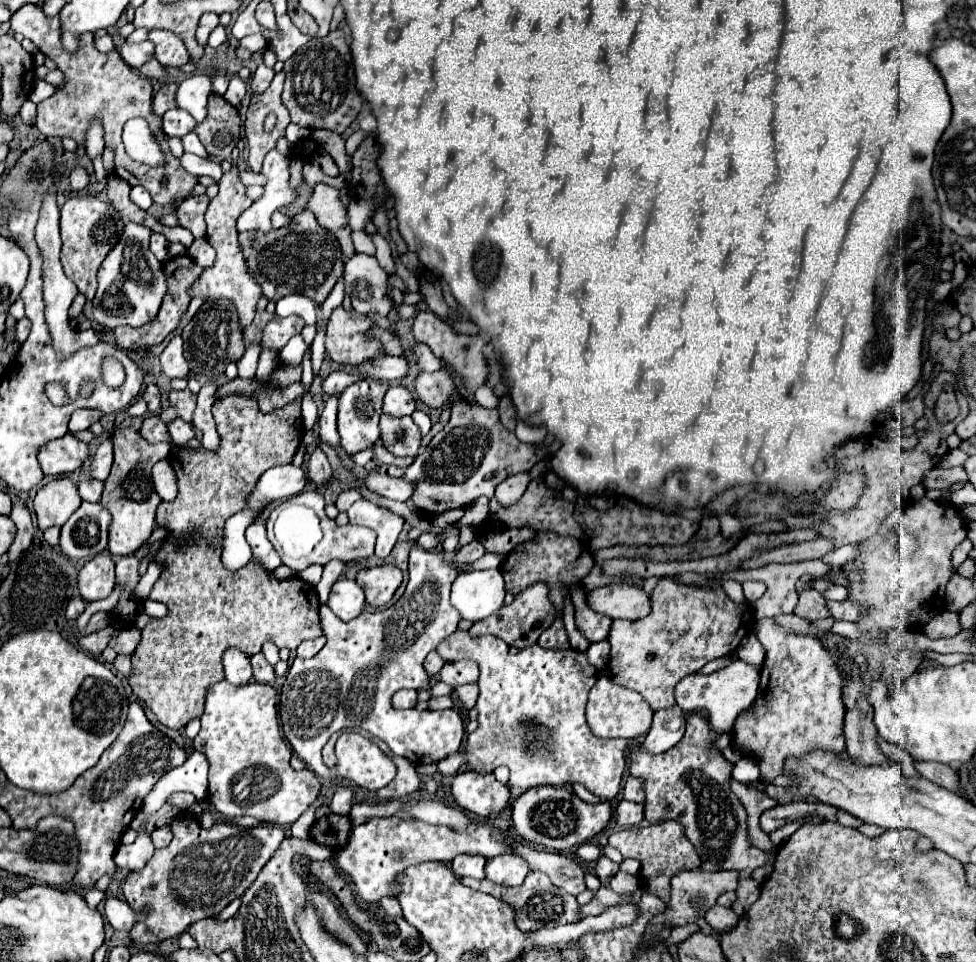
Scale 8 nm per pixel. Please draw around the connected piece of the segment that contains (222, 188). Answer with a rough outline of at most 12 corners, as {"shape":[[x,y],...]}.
{"shape":[[238,167],[205,213],[217,261],[191,295],[235,303],[253,321],[261,285],[245,265],[237,219],[251,207]]}

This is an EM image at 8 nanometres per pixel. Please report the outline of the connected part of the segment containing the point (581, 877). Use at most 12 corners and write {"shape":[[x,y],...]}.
{"shape":[[513,843],[533,871],[571,895],[583,893],[585,869],[571,857]]}

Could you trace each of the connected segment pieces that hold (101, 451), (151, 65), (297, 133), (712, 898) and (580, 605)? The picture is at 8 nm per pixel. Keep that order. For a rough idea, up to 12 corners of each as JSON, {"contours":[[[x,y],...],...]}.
{"contours":[[[105,439],[91,463],[91,477],[105,481],[111,463],[111,441]],[[149,59],[137,71],[149,79],[167,79],[165,67]],[[290,123],[285,137],[292,144],[306,140],[310,130]],[[681,871],[671,899],[651,923],[675,927],[705,921],[717,897],[737,889],[735,871]],[[583,587],[571,593],[575,623],[591,643],[607,639],[613,619],[585,605]]]}

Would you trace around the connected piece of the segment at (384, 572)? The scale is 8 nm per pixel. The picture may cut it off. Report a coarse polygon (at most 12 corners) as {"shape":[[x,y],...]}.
{"shape":[[395,565],[357,573],[371,607],[383,607],[399,589],[403,573]]}

